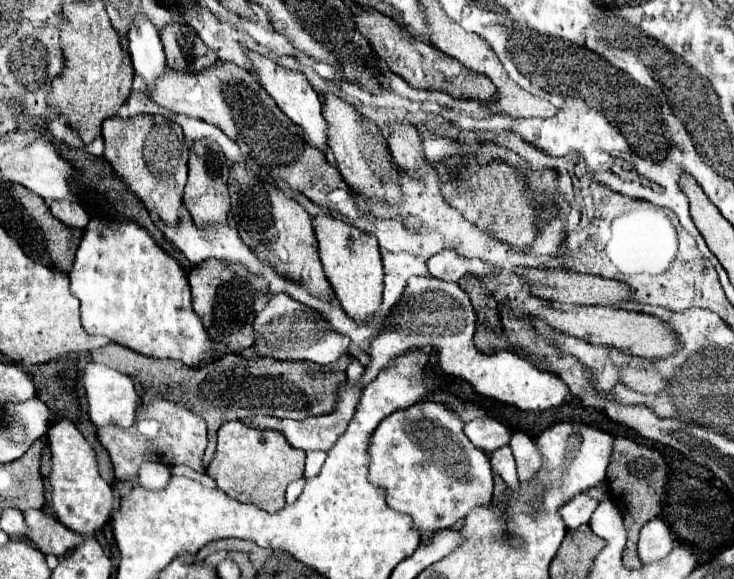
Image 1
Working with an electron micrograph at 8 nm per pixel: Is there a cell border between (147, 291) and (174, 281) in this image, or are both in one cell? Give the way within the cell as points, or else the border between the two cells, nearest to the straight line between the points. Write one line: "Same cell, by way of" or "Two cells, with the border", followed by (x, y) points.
Same cell, by way of (168, 283)

